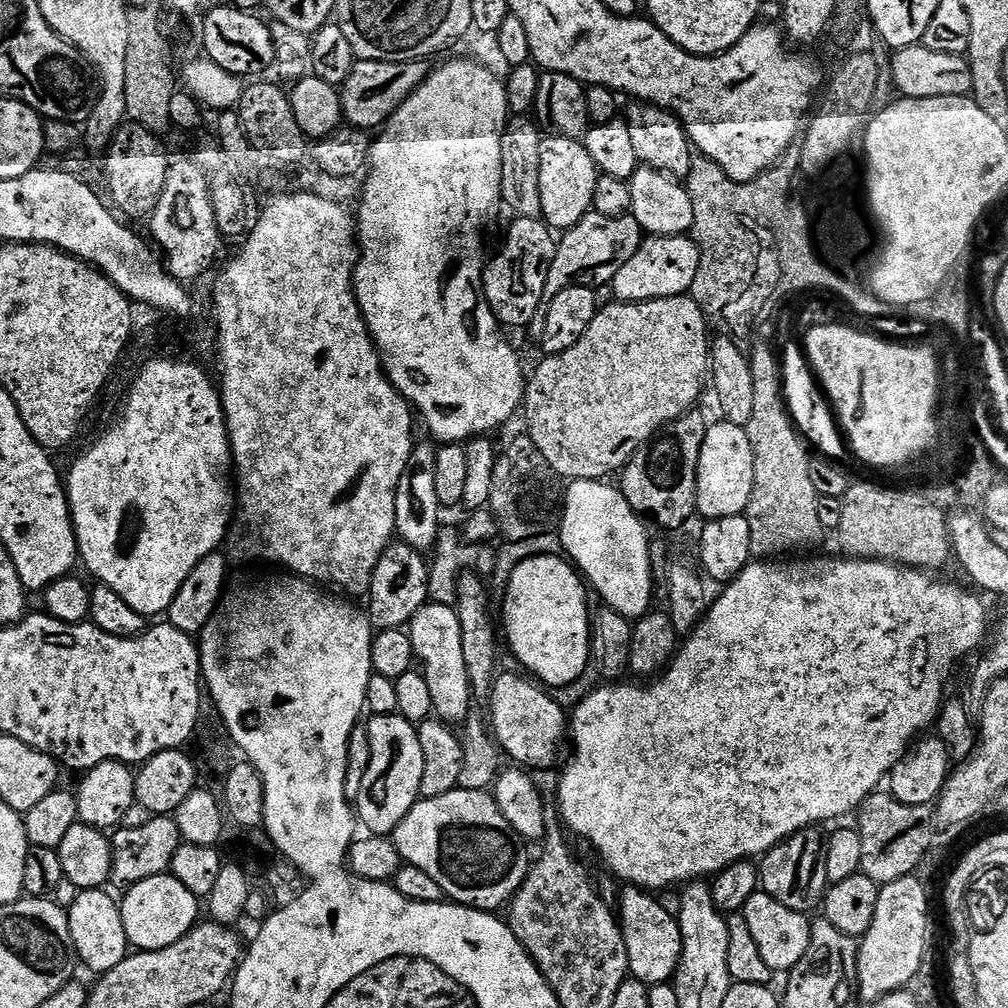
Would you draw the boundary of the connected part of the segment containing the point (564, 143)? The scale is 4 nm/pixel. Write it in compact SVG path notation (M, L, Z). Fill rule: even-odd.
M549 135L542 146L542 170L538 170L538 190L542 200L540 215L552 230L573 228L583 216L593 211L592 199L598 173L594 158L579 139Z

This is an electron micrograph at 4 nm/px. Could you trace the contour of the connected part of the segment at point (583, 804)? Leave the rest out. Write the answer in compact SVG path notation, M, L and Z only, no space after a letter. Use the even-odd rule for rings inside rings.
M820 556L817 560L800 560L804 558L788 558L783 562L749 562L729 584L723 585L720 597L713 599L708 605L707 612L700 618L699 624L683 637L682 643L676 649L676 655L672 663L659 673L651 682L632 682L636 684L624 684L625 682L608 682L605 688L596 688L573 712L570 712L570 744L572 740L572 757L560 776L560 785L556 788L556 800L561 821L569 833L572 832L582 839L588 840L588 844L600 855L600 860L628 886L635 886L645 890L657 890L656 888L672 888L683 886L689 882L699 881L701 878L712 878L717 873L726 870L730 865L740 861L751 861L759 858L771 850L775 844L781 844L788 837L804 828L823 825L823 820L836 820L847 812L855 813L865 799L877 791L885 783L886 777L897 760L908 752L910 745L921 735L924 727L931 725L940 714L940 705L946 699L944 687L952 676L952 667L963 656L971 652L979 653L982 645L989 639L990 624L988 628L988 608L979 600L975 591L967 592L948 580L939 580L939 575L923 568L909 568L899 564L890 564L887 560L858 560L855 558L839 558L831 560L828 556Z

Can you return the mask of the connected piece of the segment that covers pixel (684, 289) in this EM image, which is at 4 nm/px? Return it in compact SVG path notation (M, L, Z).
M691 235L648 236L641 243L634 258L630 258L630 262L626 262L626 266L622 266L618 274L614 274L610 285L612 295L617 301L625 304L683 296L691 289L698 274L699 261L700 248Z

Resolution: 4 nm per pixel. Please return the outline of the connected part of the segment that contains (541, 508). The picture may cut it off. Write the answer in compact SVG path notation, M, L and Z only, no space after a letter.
M520 434L517 440L509 442L496 457L496 465L492 471L494 478L490 485L490 502L488 507L492 510L498 526L500 536L508 540L532 540L535 536L544 536L547 532L555 533L563 514L565 481L546 462L546 457L542 455L542 450L534 446L534 442L527 434Z

